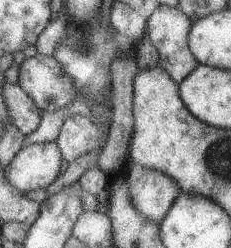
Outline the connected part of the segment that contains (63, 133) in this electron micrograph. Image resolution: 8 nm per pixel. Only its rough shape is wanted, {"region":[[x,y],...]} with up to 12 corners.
{"region":[[73,114],[55,141],[71,163],[101,147],[105,133],[90,119]]}

